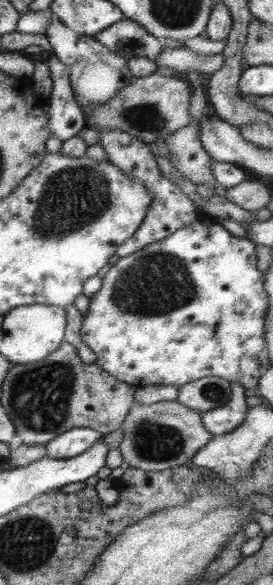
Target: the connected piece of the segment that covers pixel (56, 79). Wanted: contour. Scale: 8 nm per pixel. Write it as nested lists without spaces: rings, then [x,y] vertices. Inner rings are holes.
[[[53,55],[47,59],[46,67],[52,81],[50,97],[47,99],[48,129],[51,137],[65,141],[84,127],[84,117],[82,110],[75,103],[67,67]]]

